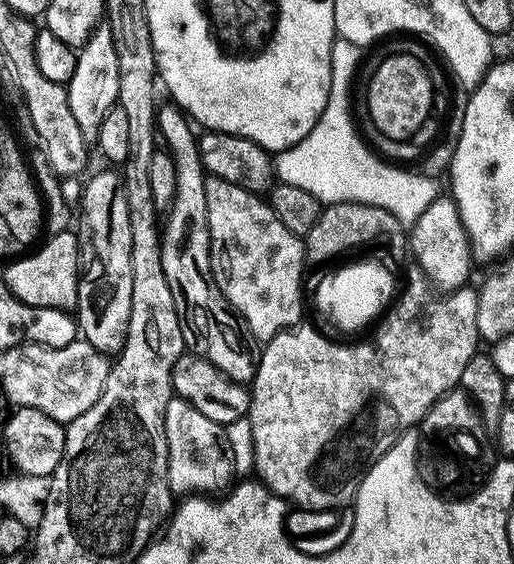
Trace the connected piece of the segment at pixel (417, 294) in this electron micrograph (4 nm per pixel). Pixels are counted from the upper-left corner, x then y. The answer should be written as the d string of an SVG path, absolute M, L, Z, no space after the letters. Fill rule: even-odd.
M416 277L376 323L377 335L370 342L348 346L332 342L313 326L298 324L264 343L251 383L247 415L255 436L253 464L256 477L286 503L292 498L297 498L298 504L305 502L305 506L345 502L353 494L357 478L365 478L365 471L399 440L401 433L424 423L429 409L460 387L463 368L467 368L471 356L479 353L477 290L466 284L457 290L438 292L428 278Z

